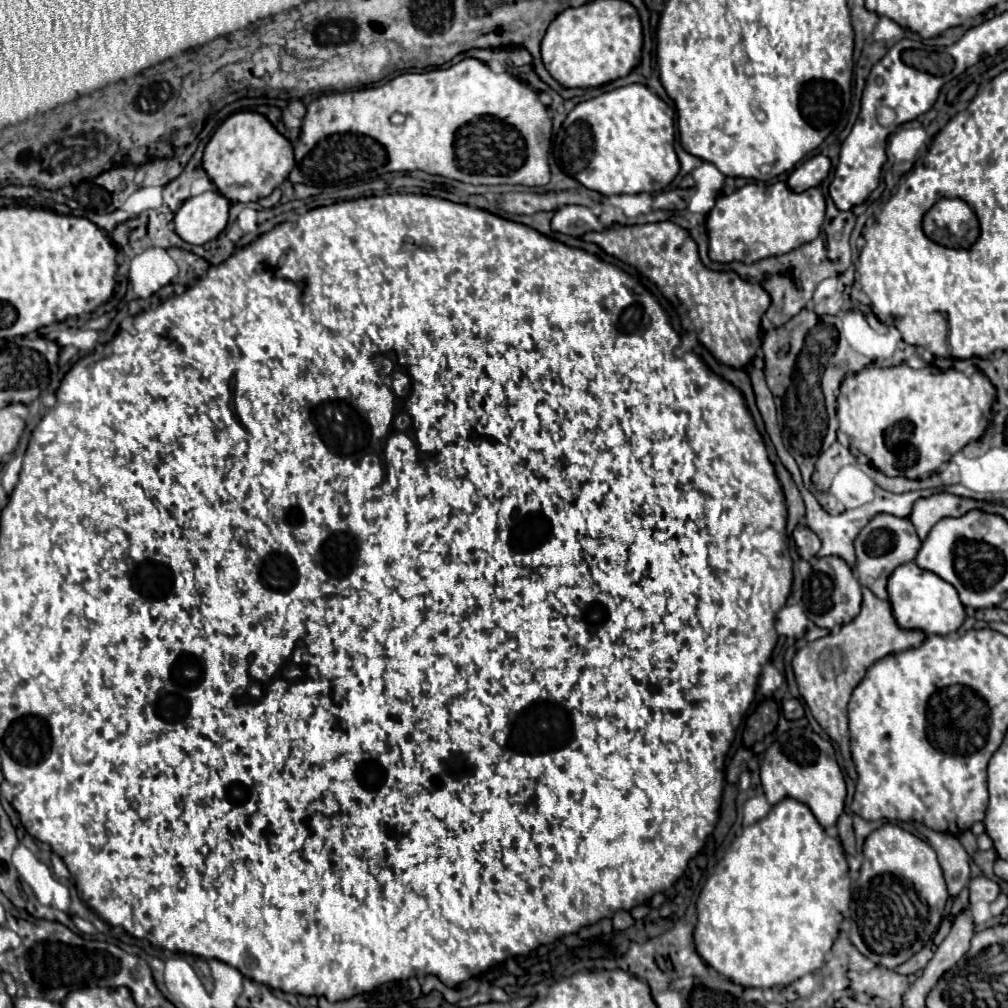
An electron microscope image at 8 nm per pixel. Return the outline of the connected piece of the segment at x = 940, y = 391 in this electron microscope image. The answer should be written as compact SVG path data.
M899 364L893 368L867 366L861 372L853 372L843 378L837 398L839 430L849 436L851 446L865 454L871 464L885 476L905 476L917 480L921 478L921 474L937 472L943 462L947 462L963 446L983 434L983 430L987 428L987 412L991 412L991 404L995 398L995 386L987 380L985 374L965 376L955 368L931 374L931 370L913 370L907 364Z

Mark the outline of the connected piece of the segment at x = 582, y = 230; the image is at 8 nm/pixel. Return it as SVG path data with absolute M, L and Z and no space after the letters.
M563 206L555 212L551 222L553 232L561 232L567 236L583 236L587 232L603 232L605 226L587 206Z

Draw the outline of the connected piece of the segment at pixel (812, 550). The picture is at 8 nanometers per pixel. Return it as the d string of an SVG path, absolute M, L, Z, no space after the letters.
M797 524L797 528L793 530L793 538L795 538L795 544L797 544L797 552L803 560L815 558L815 554L821 548L821 540L809 526Z

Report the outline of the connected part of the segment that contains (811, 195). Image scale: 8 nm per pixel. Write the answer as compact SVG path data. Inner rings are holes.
M775 182L775 184L747 184L739 190L735 190L729 196L719 196L713 210L707 216L707 236L709 236L709 258L713 262L743 262L753 264L769 256L781 256L795 248L799 248L805 242L811 242L819 236L821 224L825 218L825 198L819 188L809 188L801 194L795 194L789 190L787 184Z

